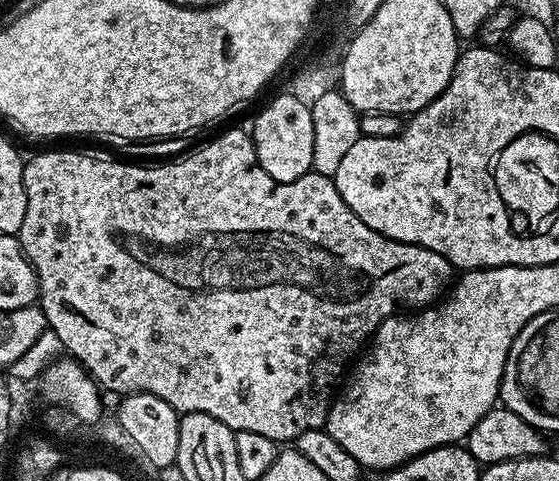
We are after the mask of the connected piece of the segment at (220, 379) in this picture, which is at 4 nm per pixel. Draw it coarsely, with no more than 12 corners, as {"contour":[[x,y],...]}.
{"contour":[[25,161],[48,332],[278,443],[455,273],[271,179]]}

